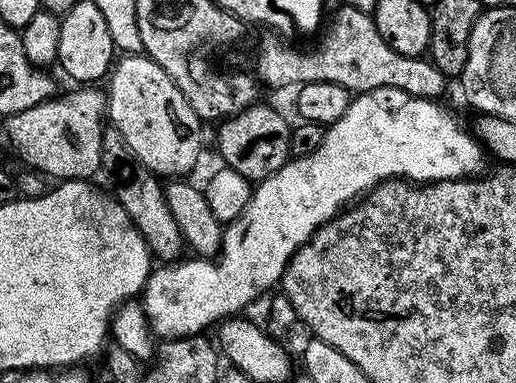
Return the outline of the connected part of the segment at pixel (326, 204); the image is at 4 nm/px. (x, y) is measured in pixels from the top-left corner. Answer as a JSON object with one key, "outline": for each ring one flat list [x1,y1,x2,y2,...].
{"outline":[[376,87,367,93,357,94,351,100,348,111,344,111,344,115,340,115,340,119,336,119,336,123,332,123,327,128,324,139,320,143,320,147,316,147,316,151,312,151,312,155,304,155,296,157,286,162,284,167,280,167,280,171,276,171,272,175,268,175,268,179,257,182,253,186,250,194,250,201,244,207,244,211,234,221,229,222,225,226,222,234,222,248,220,256,217,259,187,259,179,260,177,263,162,263,151,272,150,278,146,281,146,287,140,294,140,300,144,311,148,315,148,323,150,330,154,333,155,338,169,339,171,337,192,337,206,331,210,324,221,322,223,319,229,319,243,312,242,308,250,307,255,299,260,296,269,294,270,288,277,286,281,282,286,264,292,259,292,255,302,245,306,244,314,232,322,226,325,221,330,221,333,217,338,216,343,209,347,208,351,203,357,202,359,198,375,189,377,185,381,185,384,181,392,181,401,179,411,183,429,183,432,181,455,181,461,177,473,177,481,174,482,157,484,158,484,150,476,140,475,134,469,128,466,129,445,109,444,106,438,105,437,100,428,97,414,97,408,91,397,89,396,87]]}

